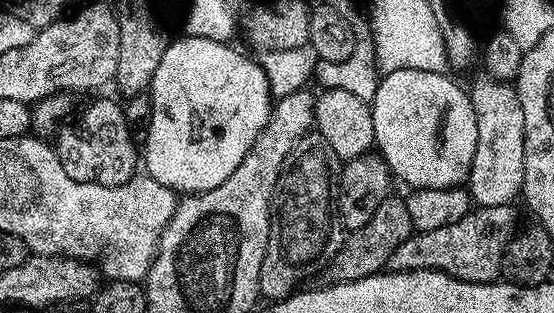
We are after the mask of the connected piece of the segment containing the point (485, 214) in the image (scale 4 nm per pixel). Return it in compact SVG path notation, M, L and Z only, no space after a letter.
M513 205L478 206L471 209L464 220L448 224L448 228L432 228L412 233L408 240L404 240L404 244L400 244L400 248L396 248L396 252L392 252L392 256L388 256L386 270L395 270L398 274L414 274L417 270L443 270L454 277L451 279L462 284L495 281L502 269L506 245L514 237L519 225L514 209Z

